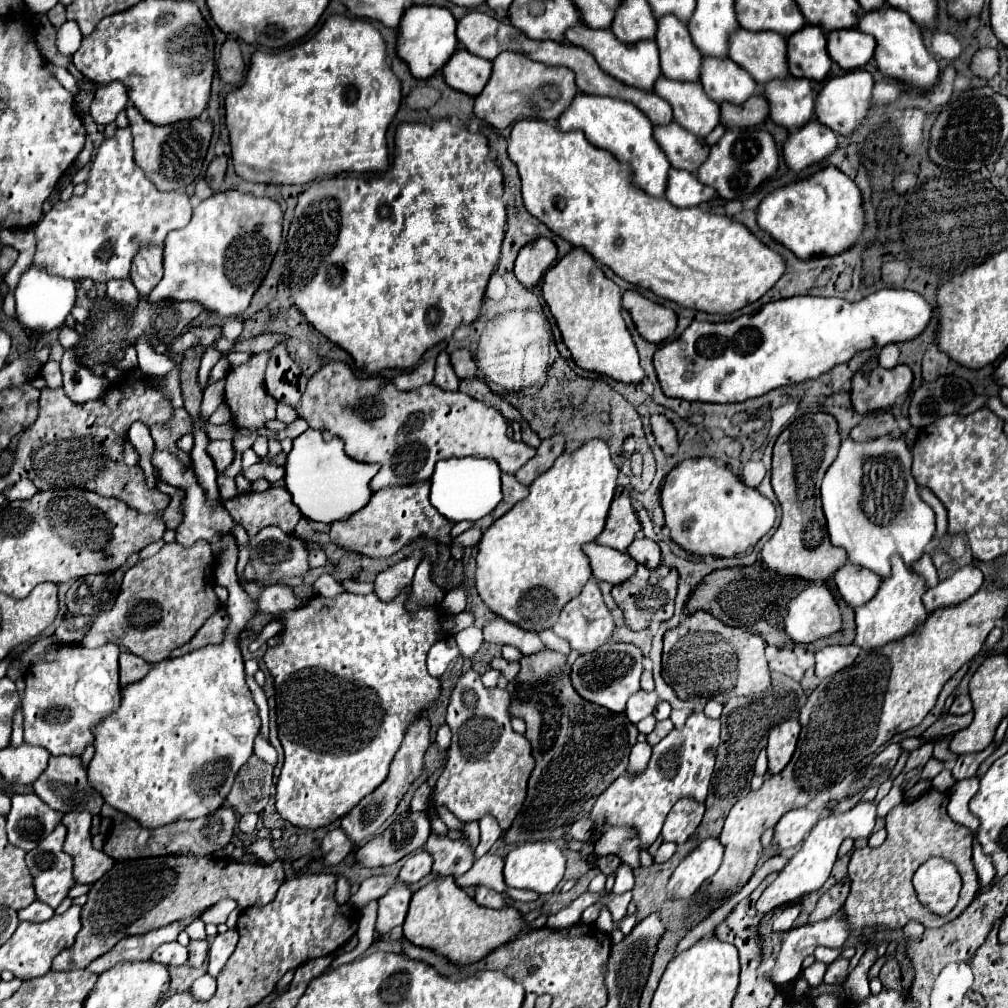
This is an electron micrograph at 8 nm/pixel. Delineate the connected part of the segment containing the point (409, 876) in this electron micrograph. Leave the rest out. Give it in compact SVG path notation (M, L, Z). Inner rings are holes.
M426 851L414 853L414 855L410 855L406 859L406 863L404 863L398 879L404 881L404 883L416 883L422 877L426 877L430 873L430 869L432 869L432 857Z

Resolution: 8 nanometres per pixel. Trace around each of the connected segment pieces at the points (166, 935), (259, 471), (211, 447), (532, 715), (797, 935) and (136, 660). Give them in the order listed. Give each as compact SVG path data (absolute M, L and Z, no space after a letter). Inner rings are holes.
M200 915L182 919L182 921L176 921L176 923L170 923L170 925L162 927L162 929L154 929L154 931L146 933L146 935L126 937L120 943L116 943L106 955L102 955L96 961L92 961L88 971L94 971L94 973L100 975L106 969L110 969L110 967L114 967L116 963L122 963L122 961L144 961L144 959L150 959L150 955L154 953L154 949L158 945L168 943L168 941L176 941L178 933L184 931L188 927L188 923L192 923L198 917Z
M256 463L256 465L252 465L252 467L248 467L248 469L242 469L242 475L248 479L248 481L254 481L254 479L258 479L258 477L264 477L264 479L268 479L270 483L276 483L276 481L280 481L282 477L284 477L284 467L274 467L274 465L270 465L270 463Z
M210 441L206 451L212 457L216 471L224 471L232 463L232 459L234 459L232 441Z
M542 649L542 653L532 657L522 655L520 673L506 687L510 693L510 715L524 719L536 761L528 781L526 803L506 831L506 843L520 845L568 835L570 827L590 813L606 785L626 773L628 755L638 737L636 725L626 721L624 713L610 713L576 693L566 659L568 655L552 649Z
M844 911L834 913L828 919L822 919L822 921L816 921L816 923L804 923L804 925L796 927L796 929L790 929L790 933L786 933L786 937L784 937L780 955L776 959L776 965L774 965L772 973L770 973L770 981L774 985L786 985L788 981L794 981L800 975L804 957L812 955L818 945L832 947L832 949L842 949L846 939L848 939L848 935L850 935L850 929L846 929L846 913Z
M128 651L120 653L120 687L126 687L126 685L146 677L150 667L152 667L150 663L146 663L142 657L138 657L134 653L128 653Z

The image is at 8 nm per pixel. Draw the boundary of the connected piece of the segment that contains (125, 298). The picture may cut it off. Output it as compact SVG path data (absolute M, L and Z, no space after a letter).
M108 281L108 299L120 303L120 305L134 305L138 301L138 291L132 285L132 281Z

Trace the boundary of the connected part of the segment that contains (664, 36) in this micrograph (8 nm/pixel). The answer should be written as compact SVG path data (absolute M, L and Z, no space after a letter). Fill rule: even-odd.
M660 17L654 41L660 49L660 69L668 79L700 79L702 53L698 53L682 21L678 21L676 17Z

